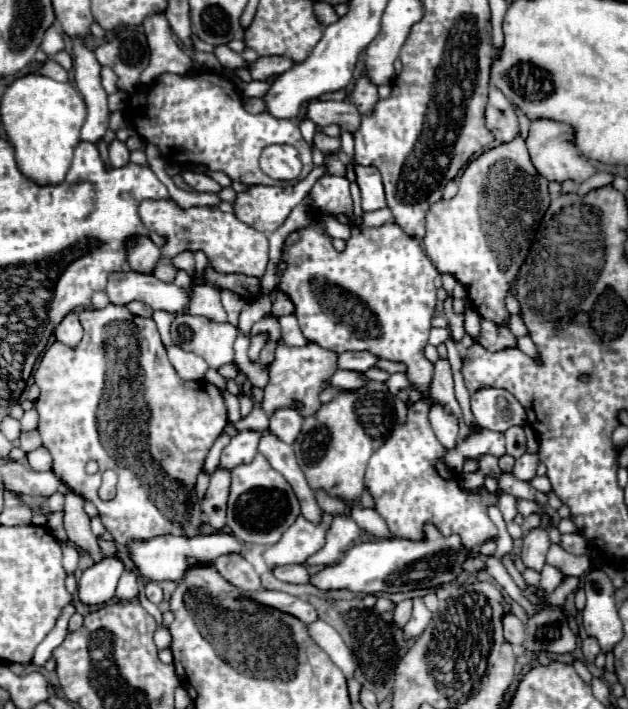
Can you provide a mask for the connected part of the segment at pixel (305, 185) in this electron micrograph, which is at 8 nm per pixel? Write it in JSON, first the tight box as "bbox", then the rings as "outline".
{"bbox":[234,165,324,235],"outline":[[[322,165],[322,167],[314,167],[312,173],[310,173],[306,179],[298,181],[296,185],[286,185],[286,187],[284,187],[284,185],[280,185],[280,187],[254,185],[254,187],[250,187],[246,193],[238,193],[238,197],[236,197],[236,201],[234,201],[234,213],[236,213],[236,217],[238,217],[240,221],[244,221],[246,225],[254,227],[256,231],[262,231],[262,233],[270,235],[270,233],[274,233],[274,231],[286,221],[286,217],[290,215],[290,211],[304,199],[304,195],[312,189],[314,181],[316,181],[318,177],[322,177],[322,175],[324,175],[324,165]]]}

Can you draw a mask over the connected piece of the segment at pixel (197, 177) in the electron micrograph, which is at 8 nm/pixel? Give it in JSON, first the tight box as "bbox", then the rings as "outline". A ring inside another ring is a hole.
{"bbox":[184,171,222,193],"outline":[[[186,171],[184,175],[184,181],[188,183],[188,185],[192,185],[196,192],[199,193],[220,193],[222,191],[222,187],[214,181],[214,179],[210,179],[210,177],[206,175],[202,175],[202,173],[194,173],[194,171]]]}

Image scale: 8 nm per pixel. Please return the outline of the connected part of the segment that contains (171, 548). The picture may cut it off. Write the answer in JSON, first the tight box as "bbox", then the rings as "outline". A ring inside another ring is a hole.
{"bbox":[126,531,242,581],"outline":[[[218,531],[212,535],[198,535],[198,537],[174,537],[174,535],[160,535],[152,539],[132,539],[126,543],[128,557],[134,565],[134,571],[150,581],[178,581],[184,577],[190,565],[204,565],[212,563],[216,557],[226,553],[240,553],[242,541],[226,531]]]}

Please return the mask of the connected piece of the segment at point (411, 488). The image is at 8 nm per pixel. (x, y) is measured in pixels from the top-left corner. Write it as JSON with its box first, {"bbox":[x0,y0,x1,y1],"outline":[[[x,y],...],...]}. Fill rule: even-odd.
{"bbox":[364,399,502,549],"outline":[[[420,399],[408,407],[404,425],[396,425],[390,439],[372,455],[364,485],[374,499],[374,509],[388,523],[396,537],[412,541],[422,539],[422,525],[432,523],[442,535],[460,535],[466,549],[478,547],[498,535],[496,525],[488,517],[488,507],[498,505],[502,491],[490,493],[484,485],[478,491],[462,487],[458,477],[446,465],[444,445],[436,439],[428,413],[432,399]]]}

